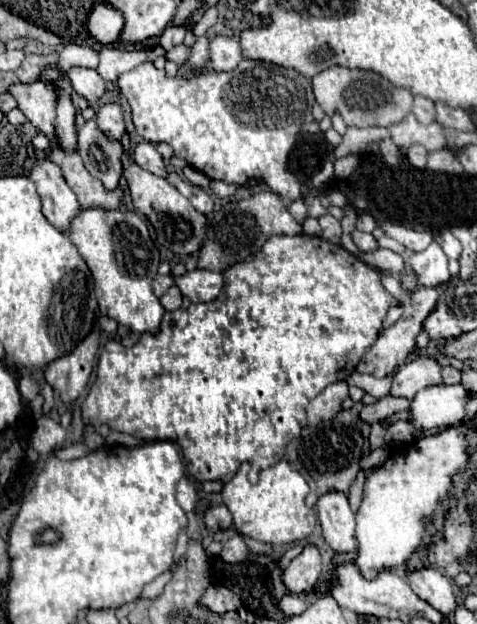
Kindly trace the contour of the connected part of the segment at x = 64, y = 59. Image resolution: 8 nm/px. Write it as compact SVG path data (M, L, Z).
M67 42L63 50L59 52L59 68L67 72L73 66L85 66L85 68L97 68L99 54L91 47Z

